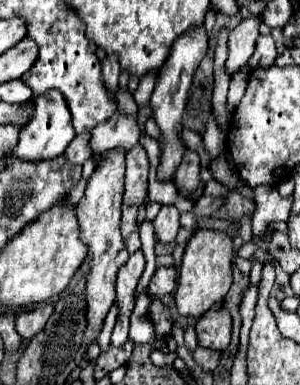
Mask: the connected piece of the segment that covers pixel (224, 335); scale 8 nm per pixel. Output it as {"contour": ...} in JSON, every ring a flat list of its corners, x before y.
{"contour":[[214,309,202,315,196,323,198,345,214,351,224,351,230,343,232,319,226,309]]}

